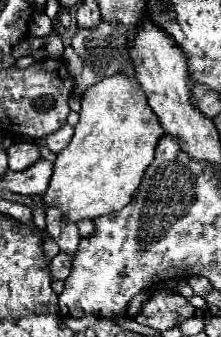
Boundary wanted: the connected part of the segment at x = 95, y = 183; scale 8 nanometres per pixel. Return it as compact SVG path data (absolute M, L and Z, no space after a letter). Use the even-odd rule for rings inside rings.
M124 72L100 80L98 84L90 86L82 96L80 122L74 128L72 142L58 154L54 162L54 174L50 178L50 186L42 196L44 204L60 208L66 214L66 218L74 222L86 218L94 220L98 216L122 210L132 200L132 194L140 186L146 168L152 164L154 148L162 134L164 130L160 126L160 120L148 106L148 98L136 80L132 80Z

